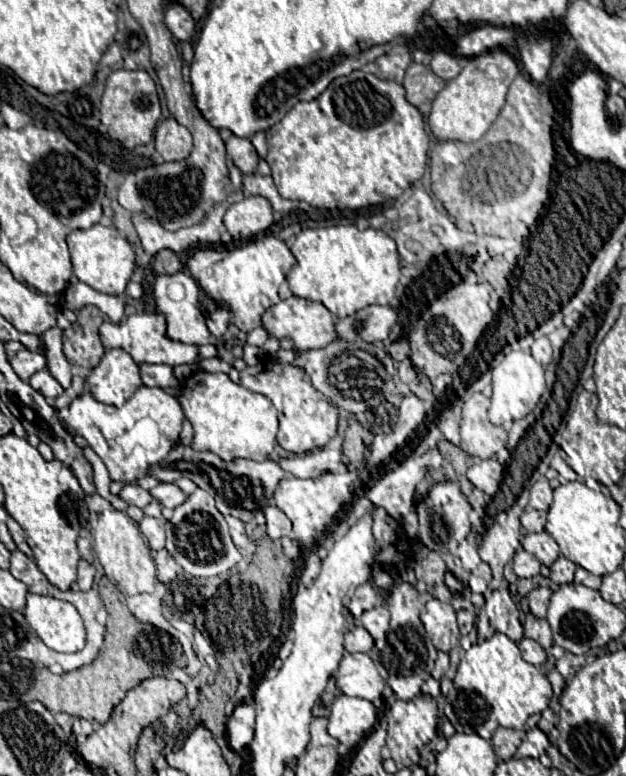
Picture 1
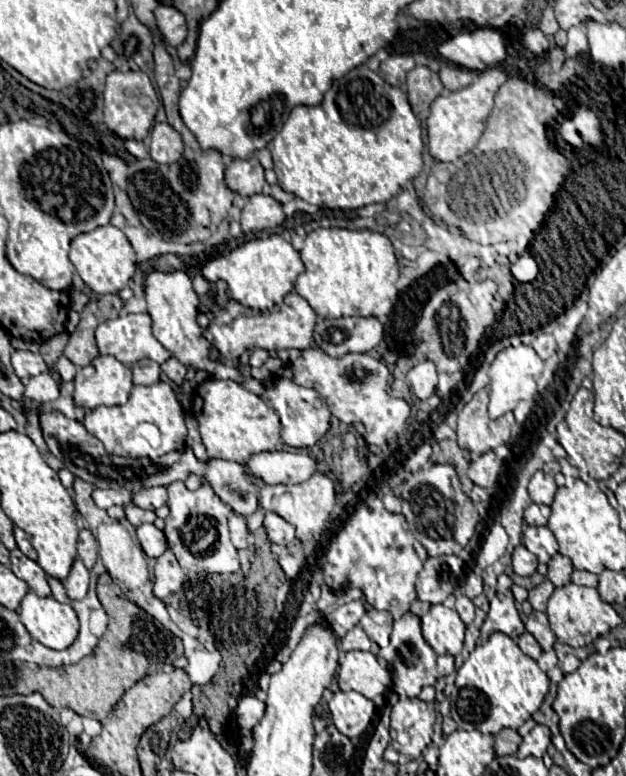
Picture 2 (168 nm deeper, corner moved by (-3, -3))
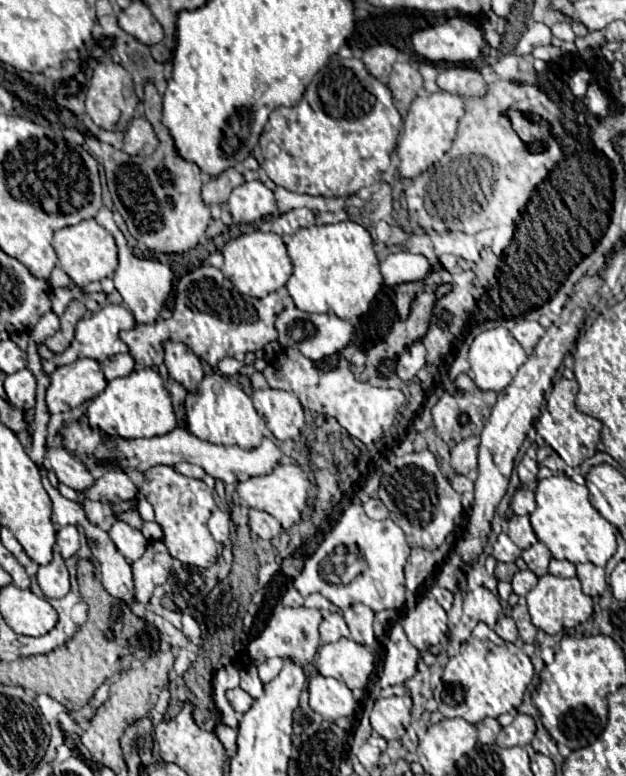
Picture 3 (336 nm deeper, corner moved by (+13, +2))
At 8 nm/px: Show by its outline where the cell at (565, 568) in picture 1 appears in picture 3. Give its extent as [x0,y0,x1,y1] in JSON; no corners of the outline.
[522,542,550,576]

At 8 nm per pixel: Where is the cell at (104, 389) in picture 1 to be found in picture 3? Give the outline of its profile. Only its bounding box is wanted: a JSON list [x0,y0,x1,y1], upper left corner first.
[46,358,106,414]

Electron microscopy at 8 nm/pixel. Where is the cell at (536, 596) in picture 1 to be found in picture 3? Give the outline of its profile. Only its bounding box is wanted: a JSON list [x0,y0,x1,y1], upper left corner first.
[512,570,538,596]

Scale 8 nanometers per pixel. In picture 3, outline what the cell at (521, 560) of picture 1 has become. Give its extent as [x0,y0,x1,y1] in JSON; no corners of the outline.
[492,534,522,562]

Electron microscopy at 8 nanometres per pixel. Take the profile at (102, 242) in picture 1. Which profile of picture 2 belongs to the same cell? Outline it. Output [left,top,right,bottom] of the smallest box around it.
[70,225,136,295]

